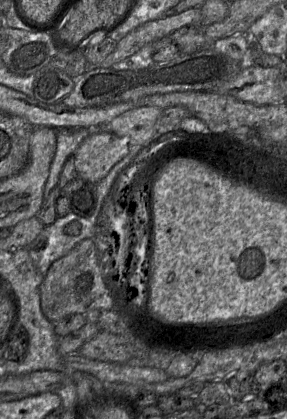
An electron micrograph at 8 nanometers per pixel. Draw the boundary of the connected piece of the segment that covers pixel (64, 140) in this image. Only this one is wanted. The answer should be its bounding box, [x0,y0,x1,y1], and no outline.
[43,128,92,200]

